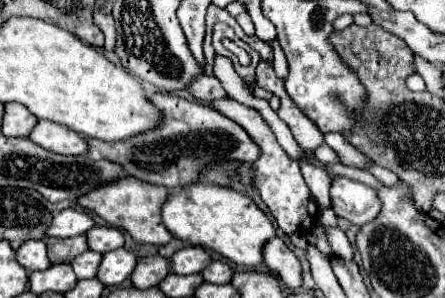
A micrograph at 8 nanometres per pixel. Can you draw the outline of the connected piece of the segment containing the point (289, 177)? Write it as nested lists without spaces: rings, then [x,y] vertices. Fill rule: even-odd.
[[[221,97],[221,99],[215,99],[209,103],[213,109],[217,109],[219,113],[223,113],[225,117],[233,119],[235,123],[239,123],[249,135],[251,139],[259,145],[261,149],[261,159],[257,159],[253,165],[255,165],[255,171],[257,171],[257,189],[261,193],[261,199],[263,203],[269,207],[271,215],[275,217],[277,225],[283,229],[283,233],[287,235],[293,235],[293,233],[307,233],[313,223],[317,221],[317,215],[319,215],[319,209],[317,209],[317,203],[301,175],[301,169],[299,169],[299,163],[295,159],[291,159],[283,147],[279,145],[275,133],[271,131],[271,127],[263,121],[263,117],[251,109],[251,107],[245,107],[241,105],[239,101],[231,99],[231,97]]]

